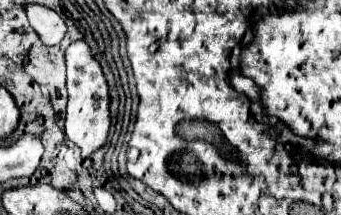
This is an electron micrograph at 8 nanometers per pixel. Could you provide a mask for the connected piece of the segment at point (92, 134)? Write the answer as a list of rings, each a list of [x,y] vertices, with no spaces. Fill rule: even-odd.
[[[74,41],[66,49],[66,67],[68,67],[68,111],[66,111],[66,137],[74,141],[84,157],[90,157],[96,149],[106,143],[110,129],[110,97],[108,85],[102,75],[98,61],[92,57],[84,41]]]

